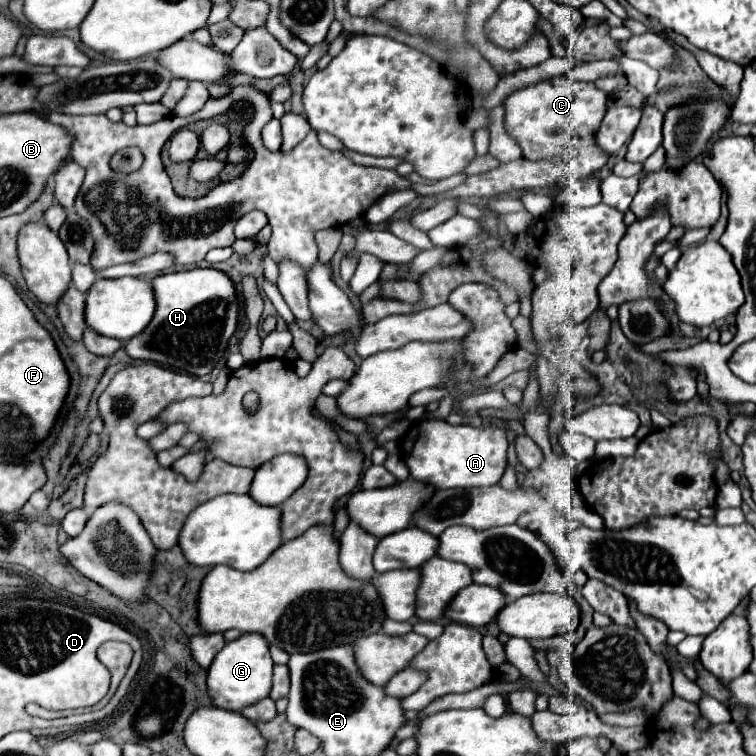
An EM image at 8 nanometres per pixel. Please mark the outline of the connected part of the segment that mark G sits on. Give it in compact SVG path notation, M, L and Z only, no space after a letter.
M242 634L238 640L228 642L214 658L208 668L208 696L216 708L240 712L246 706L268 698L272 688L272 658L268 652L268 644L264 636L258 634Z

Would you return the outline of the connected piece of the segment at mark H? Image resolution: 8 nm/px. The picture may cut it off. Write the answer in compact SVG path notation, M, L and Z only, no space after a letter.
M214 268L162 274L152 280L156 312L144 332L124 344L132 360L158 362L178 372L206 376L224 356L230 336L238 324L238 302L230 278Z

